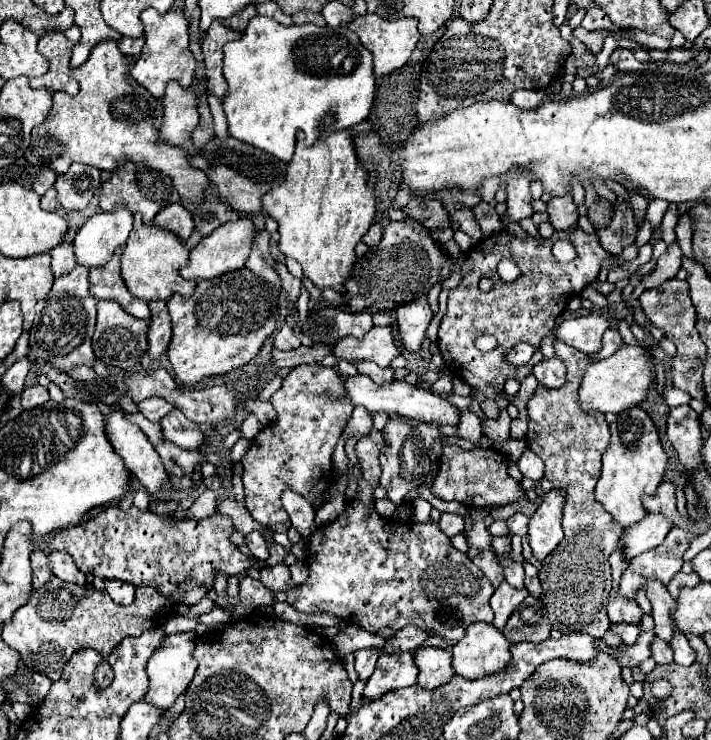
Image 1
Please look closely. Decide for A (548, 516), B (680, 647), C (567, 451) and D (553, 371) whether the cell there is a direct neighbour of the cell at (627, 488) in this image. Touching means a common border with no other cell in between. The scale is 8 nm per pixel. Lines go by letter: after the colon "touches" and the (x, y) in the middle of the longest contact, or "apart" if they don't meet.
A: apart
B: apart
C: touches (599, 479)
D: apart

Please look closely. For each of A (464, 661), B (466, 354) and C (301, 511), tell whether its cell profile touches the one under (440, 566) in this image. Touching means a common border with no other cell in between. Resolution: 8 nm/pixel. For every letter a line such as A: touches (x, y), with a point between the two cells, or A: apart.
A: touches (468, 626)
B: apart
C: touches (312, 533)

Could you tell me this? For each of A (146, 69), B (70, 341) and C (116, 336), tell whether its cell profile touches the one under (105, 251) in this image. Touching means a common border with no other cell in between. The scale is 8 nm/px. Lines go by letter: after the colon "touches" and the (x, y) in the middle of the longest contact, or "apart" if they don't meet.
A: apart
B: touches (83, 266)
C: apart

